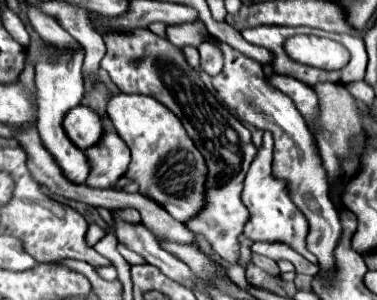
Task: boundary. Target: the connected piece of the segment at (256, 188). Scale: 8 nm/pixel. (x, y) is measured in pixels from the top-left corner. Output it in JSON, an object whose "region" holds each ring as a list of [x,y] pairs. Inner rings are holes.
{"region":[[[264,132],[264,142],[246,174],[244,190],[242,190],[242,202],[250,212],[250,218],[244,226],[244,236],[250,238],[252,242],[256,242],[256,240],[284,240],[284,244],[296,248],[296,252],[302,254],[306,260],[317,264],[317,258],[314,254],[310,254],[306,248],[306,234],[308,234],[306,216],[292,202],[287,184],[272,175],[273,150],[273,135],[270,132]]]}

